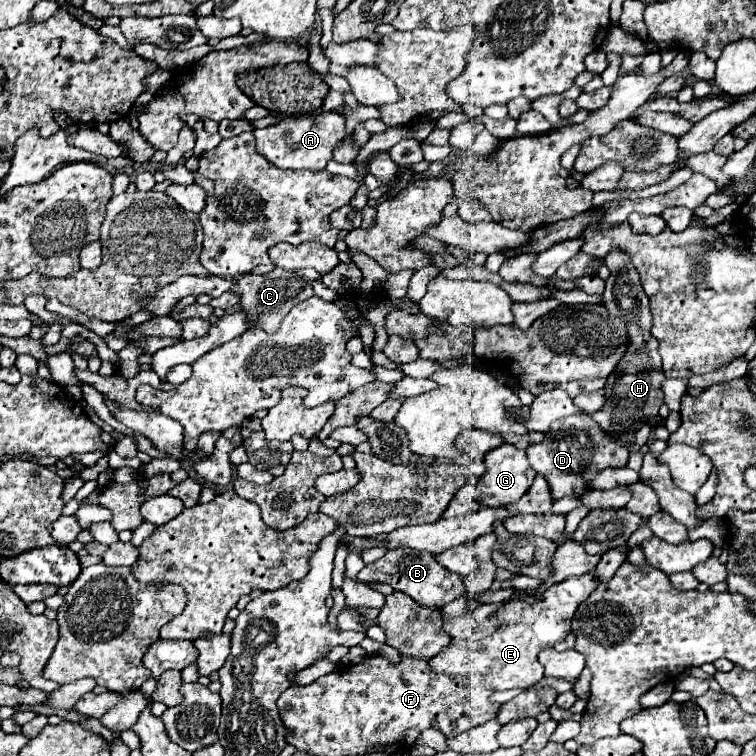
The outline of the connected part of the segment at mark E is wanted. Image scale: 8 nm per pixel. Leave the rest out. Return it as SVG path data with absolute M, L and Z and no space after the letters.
M585 573L581 577L569 577L557 585L551 585L545 589L545 593L535 593L535 603L525 603L519 597L509 599L493 613L499 621L499 627L493 635L481 641L451 643L437 653L429 665L435 673L445 673L451 677L469 677L479 673L483 675L483 685L493 691L527 689L543 679L543 667L539 661L535 661L539 651L561 643L569 635L571 619L577 607L593 593L597 585L599 583L595 581L593 573Z

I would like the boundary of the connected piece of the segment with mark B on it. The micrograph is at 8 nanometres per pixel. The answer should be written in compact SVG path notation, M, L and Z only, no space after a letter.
M391 549L385 557L377 559L375 563L365 565L357 579L365 585L371 583L389 583L395 591L403 591L411 595L417 603L427 605L429 609L441 609L449 601L465 595L465 585L457 573L449 573L449 569L443 569L441 563L435 561L431 553L417 553L415 549Z

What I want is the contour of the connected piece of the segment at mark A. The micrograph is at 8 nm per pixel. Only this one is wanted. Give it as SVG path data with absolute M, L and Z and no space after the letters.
M317 111L309 115L283 117L279 123L265 129L255 129L253 133L257 137L257 153L261 153L275 167L293 171L309 169L317 173L325 169L333 157L333 149L345 137L345 119L335 111Z

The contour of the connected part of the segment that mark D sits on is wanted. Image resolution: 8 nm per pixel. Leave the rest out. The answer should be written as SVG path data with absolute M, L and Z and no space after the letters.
M575 413L573 417L555 421L541 443L527 447L527 459L531 467L549 481L555 499L573 493L583 495L589 489L583 485L587 485L597 471L607 467L625 467L629 453L629 441L609 441L609 437L597 429L597 423L587 413Z

